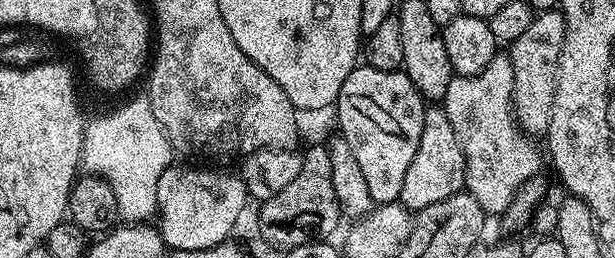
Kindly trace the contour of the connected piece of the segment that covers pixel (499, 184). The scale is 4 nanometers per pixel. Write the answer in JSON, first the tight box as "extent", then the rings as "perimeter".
{"extent":[441,53,540,216],"perimeter":[[[496,53],[493,61],[481,69],[476,75],[455,75],[449,81],[449,89],[441,100],[441,105],[449,117],[449,125],[453,125],[453,133],[457,133],[457,141],[461,141],[461,149],[465,157],[464,188],[481,205],[488,216],[502,216],[515,199],[515,194],[531,179],[540,174],[539,151],[535,148],[536,140],[528,135],[515,120],[515,108],[511,106],[513,93],[513,65],[507,53]]]}

